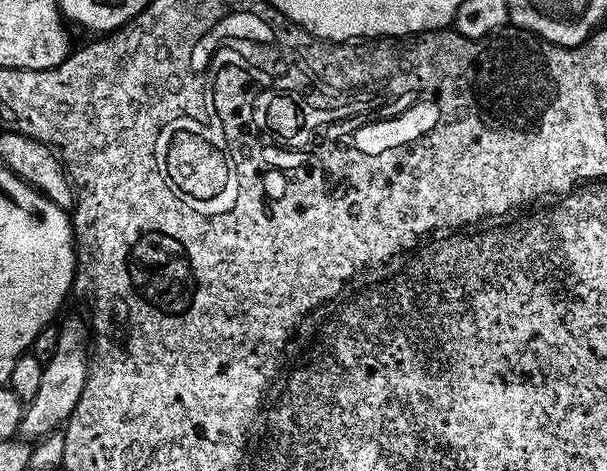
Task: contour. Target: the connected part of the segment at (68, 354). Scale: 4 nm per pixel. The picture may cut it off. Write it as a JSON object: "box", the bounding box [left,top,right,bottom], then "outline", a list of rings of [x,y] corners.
{"box":[19,318,89,441],"outline":[[[86,318],[67,319],[57,327],[57,345],[45,360],[41,373],[41,386],[26,404],[19,435],[27,441],[39,441],[62,428],[70,419],[81,389],[87,380],[89,366],[89,323]]]}

